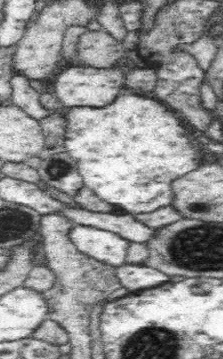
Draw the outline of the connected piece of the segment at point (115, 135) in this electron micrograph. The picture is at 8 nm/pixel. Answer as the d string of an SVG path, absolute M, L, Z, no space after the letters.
M131 92L123 93L121 97L117 97L117 101L111 105L111 107L105 109L93 109L93 108L73 108L64 109L68 124L66 126L66 139L64 141L65 152L69 154L70 159L77 162L77 170L79 176L82 178L84 187L93 192L93 195L97 196L97 199L105 202L114 207L114 209L120 209L123 214L130 216L139 216L144 213L153 213L158 209L165 206L173 206L174 200L176 200L176 192L173 189L172 183L179 177L184 177L189 171L197 169L198 156L195 147L191 145L189 137L185 135L185 128L181 129L181 118L179 118L172 110L165 107L158 100L149 99L145 96L138 96Z

